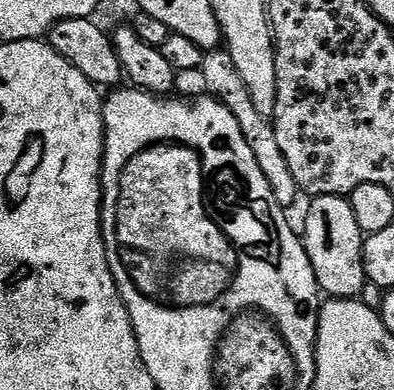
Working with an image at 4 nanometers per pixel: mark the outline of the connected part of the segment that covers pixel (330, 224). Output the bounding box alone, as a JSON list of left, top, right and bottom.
[300,197,367,299]

